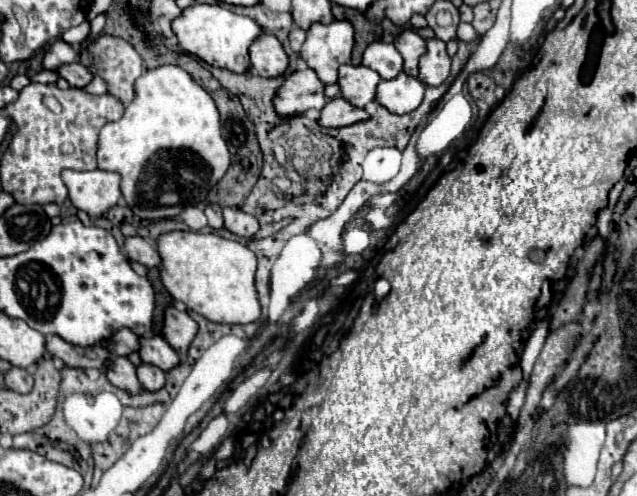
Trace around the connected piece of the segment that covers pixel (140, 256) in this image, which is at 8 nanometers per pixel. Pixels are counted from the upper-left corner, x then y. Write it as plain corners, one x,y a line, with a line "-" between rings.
140,236
126,238
124,248
126,248
126,254
128,254
130,260
140,262
140,264
144,264
146,268
160,268
160,266
162,266
158,250
156,250
150,242
146,242
144,238
140,238

